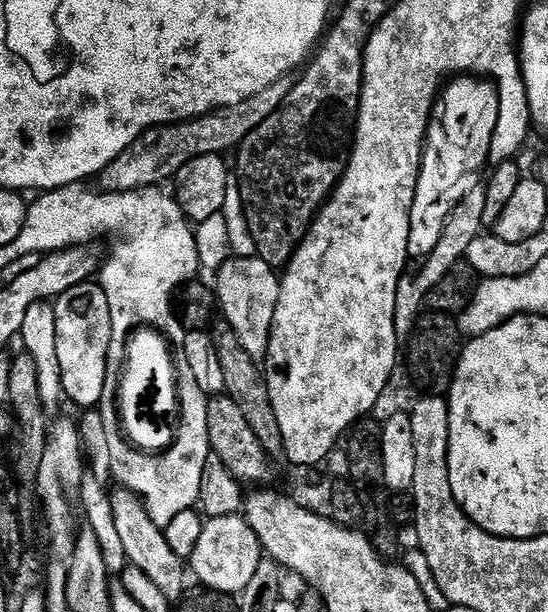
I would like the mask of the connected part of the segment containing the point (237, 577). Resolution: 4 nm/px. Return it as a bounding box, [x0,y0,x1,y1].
[188,515,264,594]

